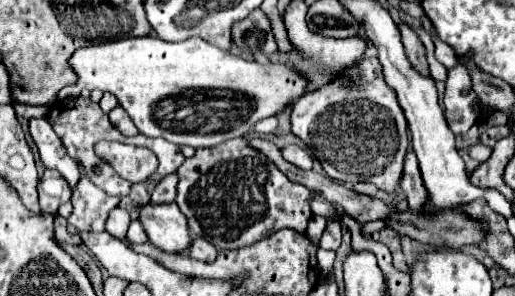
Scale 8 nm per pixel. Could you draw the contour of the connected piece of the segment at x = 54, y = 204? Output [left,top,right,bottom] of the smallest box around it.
[39,170,71,214]

